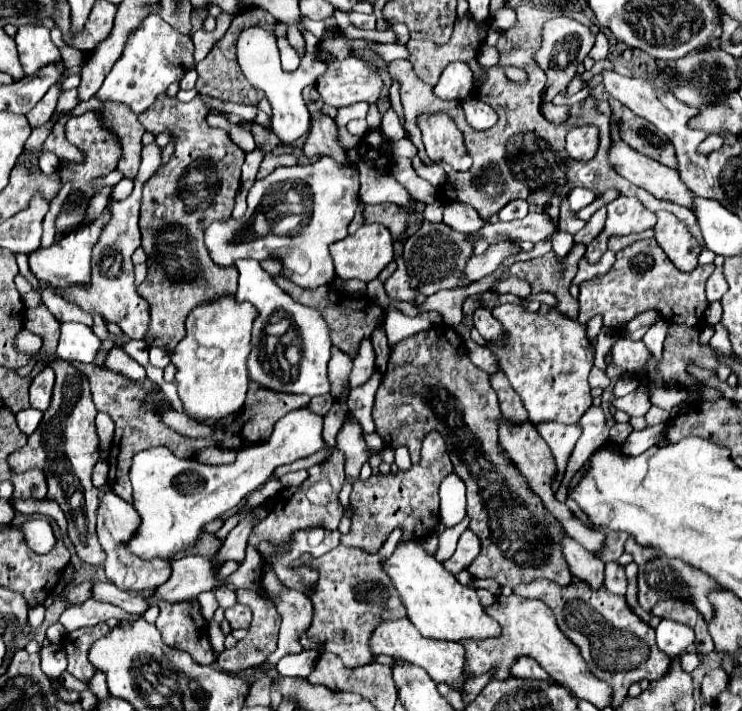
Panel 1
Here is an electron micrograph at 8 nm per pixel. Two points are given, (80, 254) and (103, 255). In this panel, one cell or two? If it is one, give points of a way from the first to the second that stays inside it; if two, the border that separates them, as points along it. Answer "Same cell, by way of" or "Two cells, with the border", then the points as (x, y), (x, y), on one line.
Two cells, with the border (60, 292), (66, 291), (75, 285), (87, 286), (91, 284), (91, 253), (96, 242), (99, 240), (103, 228)

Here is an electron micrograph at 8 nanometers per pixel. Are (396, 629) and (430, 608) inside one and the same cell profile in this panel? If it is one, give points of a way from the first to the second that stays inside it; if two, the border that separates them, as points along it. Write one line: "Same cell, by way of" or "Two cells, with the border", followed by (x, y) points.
Two cells, with the border (407, 617), (408, 620), (410, 620), (410, 622), (420, 631), (420, 634), (422, 634), (422, 636), (425, 636), (426, 638), (446, 642), (463, 643)

